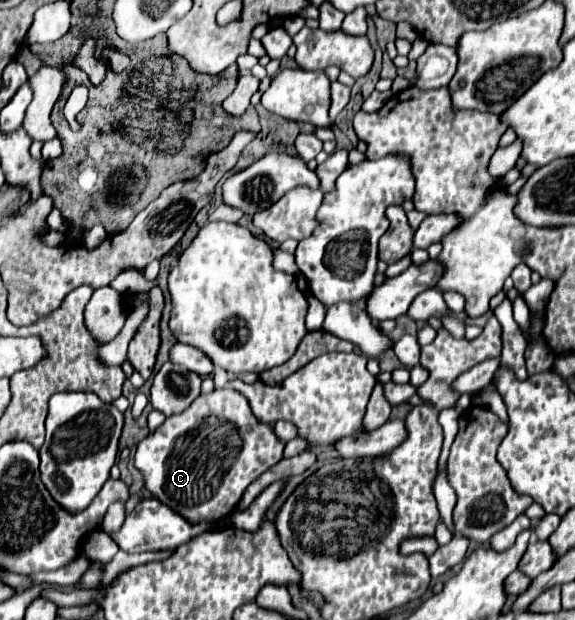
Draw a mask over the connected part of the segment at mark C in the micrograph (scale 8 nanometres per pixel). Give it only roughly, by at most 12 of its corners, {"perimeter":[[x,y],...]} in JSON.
{"perimeter":[[230,387],[138,443],[146,489],[194,523],[236,509],[284,443]]}

